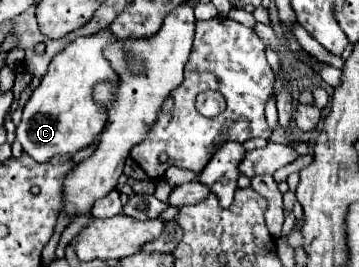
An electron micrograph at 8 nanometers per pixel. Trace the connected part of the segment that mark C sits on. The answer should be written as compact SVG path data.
M101 31L91 37L77 37L51 61L39 87L23 107L23 115L17 125L17 141L37 163L47 163L55 155L77 153L101 135L105 111L93 101L91 91L95 83L115 79L111 65L103 57L103 47L111 41L113 35L109 31Z

